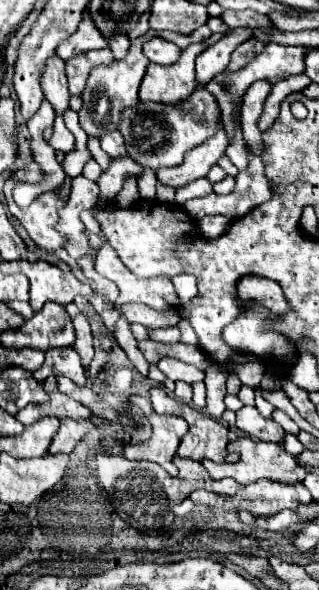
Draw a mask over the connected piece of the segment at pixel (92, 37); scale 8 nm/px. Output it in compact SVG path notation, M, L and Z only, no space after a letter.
M84 16L78 30L68 40L60 42L56 52L62 56L62 60L68 60L74 54L94 50L94 48L106 48L106 46L108 44L104 42L104 38L100 38L100 30L96 30L96 26L92 26L92 18Z

